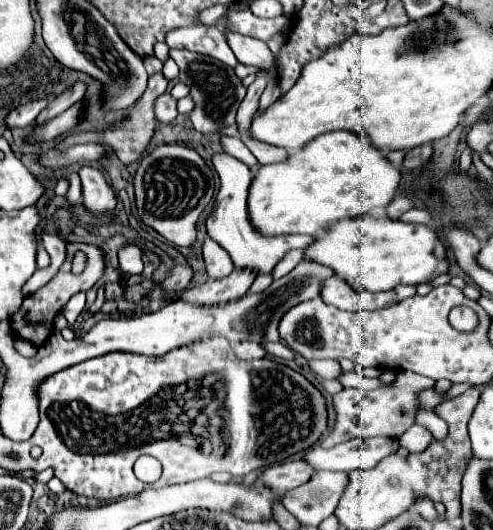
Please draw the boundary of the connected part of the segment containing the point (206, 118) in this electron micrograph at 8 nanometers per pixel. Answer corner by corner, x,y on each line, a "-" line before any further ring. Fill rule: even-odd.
171,49
169,53
173,61
179,65
179,81
183,81
191,89
191,97
195,101
195,109
191,111
191,123
195,131
199,133
215,133
219,127
235,125
235,113
245,97
245,87
241,79
235,75
235,69
229,65
223,65
221,61
193,53
193,51
181,51
181,49

